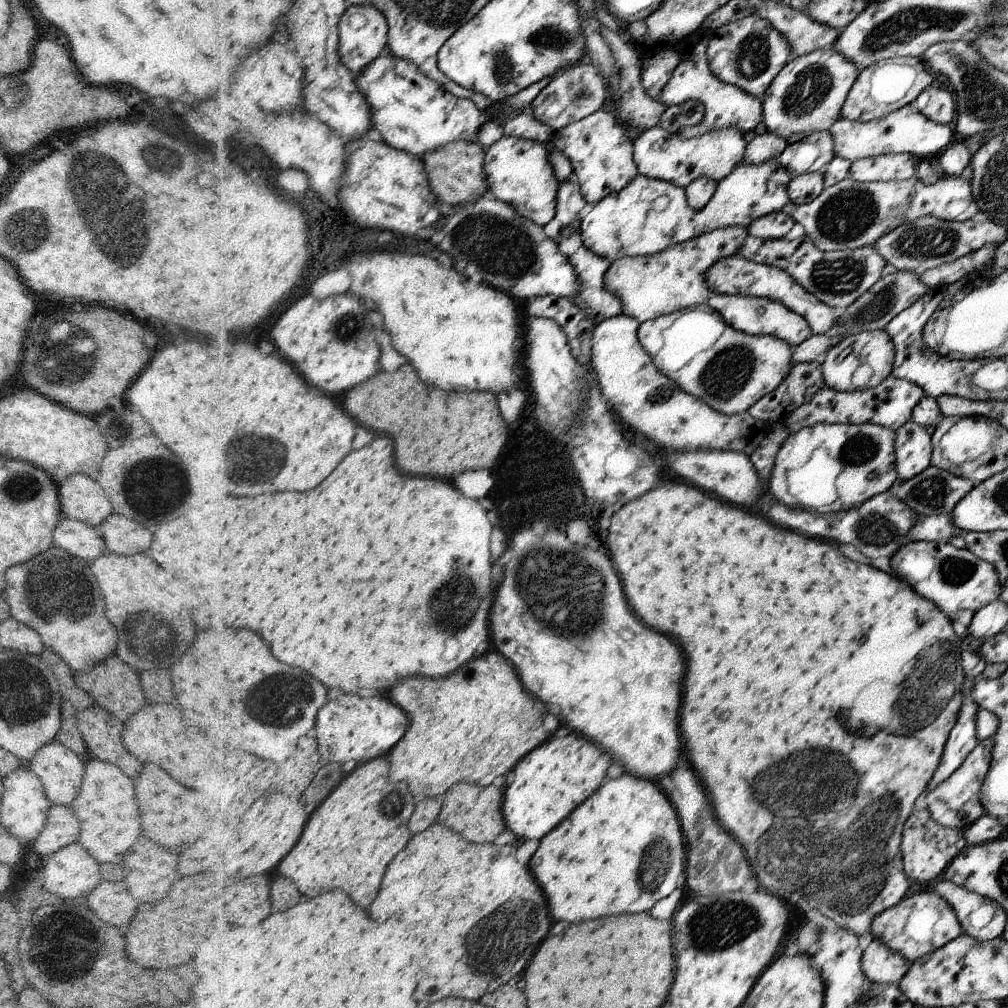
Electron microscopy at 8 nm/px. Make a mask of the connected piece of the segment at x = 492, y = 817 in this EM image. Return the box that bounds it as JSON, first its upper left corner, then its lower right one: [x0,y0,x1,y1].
[438,781,506,843]

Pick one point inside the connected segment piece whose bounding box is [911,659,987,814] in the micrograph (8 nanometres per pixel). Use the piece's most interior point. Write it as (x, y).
(963, 739)

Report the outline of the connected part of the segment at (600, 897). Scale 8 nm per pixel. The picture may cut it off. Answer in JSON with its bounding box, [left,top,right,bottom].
[528,774,687,922]

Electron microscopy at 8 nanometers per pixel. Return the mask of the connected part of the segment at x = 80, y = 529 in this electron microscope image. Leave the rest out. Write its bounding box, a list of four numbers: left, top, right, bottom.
[53,519,106,564]

